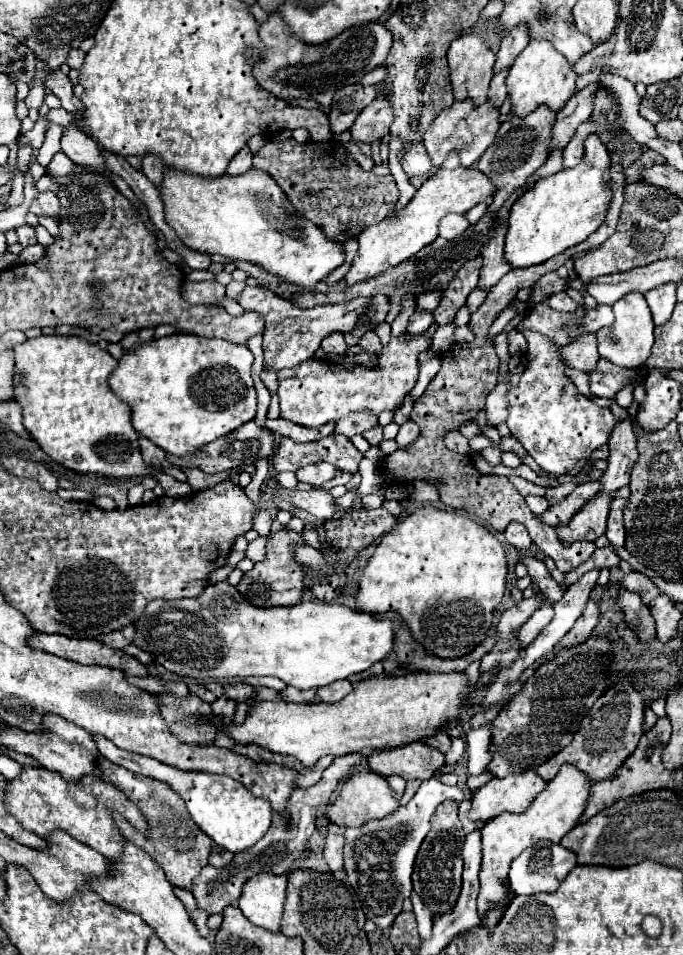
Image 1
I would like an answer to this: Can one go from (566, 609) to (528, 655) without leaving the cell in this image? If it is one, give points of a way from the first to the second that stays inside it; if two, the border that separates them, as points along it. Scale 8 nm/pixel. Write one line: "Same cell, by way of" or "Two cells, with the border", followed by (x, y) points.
Same cell, by way of (543, 644)

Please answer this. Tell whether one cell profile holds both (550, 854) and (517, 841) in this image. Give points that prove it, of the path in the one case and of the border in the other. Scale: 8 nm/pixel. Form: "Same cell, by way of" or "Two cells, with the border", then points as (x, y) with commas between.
Two cells, with the border (510, 891), (508, 889), (509, 870), (512, 861), (522, 851), (533, 847), (541, 840), (560, 844)

